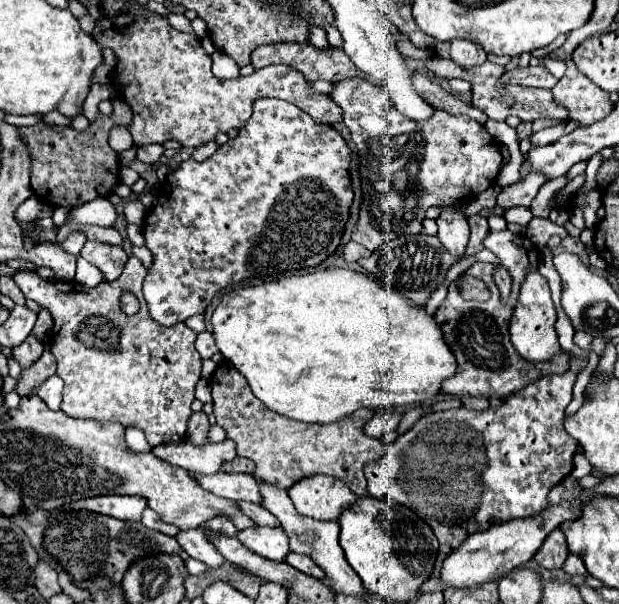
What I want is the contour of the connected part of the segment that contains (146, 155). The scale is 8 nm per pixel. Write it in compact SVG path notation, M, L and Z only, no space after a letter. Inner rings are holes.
M147 145L147 147L141 147L141 149L137 151L137 159L143 161L143 163L153 165L153 163L157 163L157 161L161 159L163 151L165 151L163 145Z

